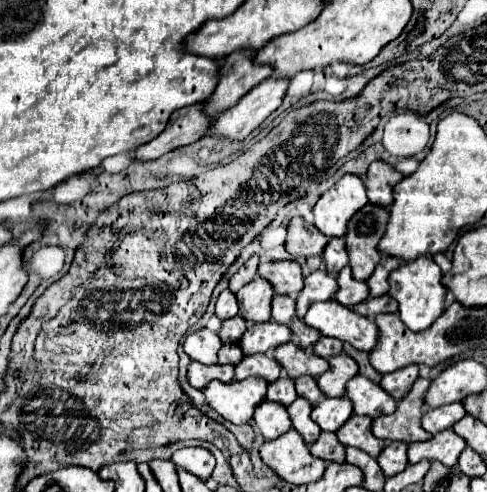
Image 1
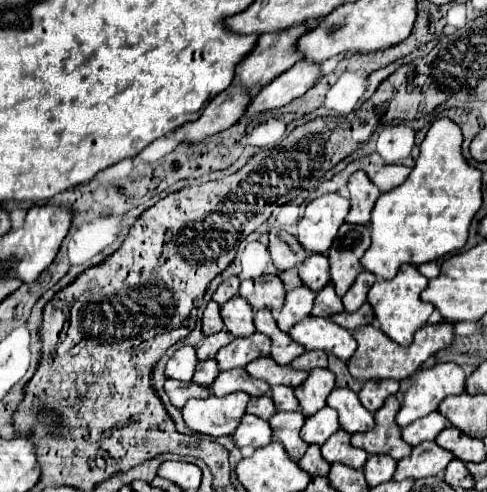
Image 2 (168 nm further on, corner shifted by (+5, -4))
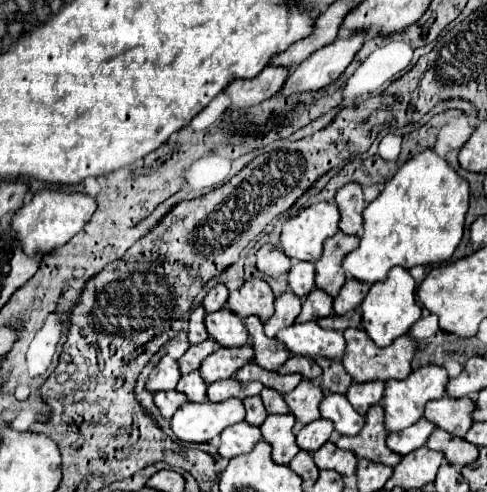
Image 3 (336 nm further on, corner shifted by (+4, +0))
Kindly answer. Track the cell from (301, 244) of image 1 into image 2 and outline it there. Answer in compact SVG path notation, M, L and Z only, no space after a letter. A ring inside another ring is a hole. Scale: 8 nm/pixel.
M270 234L270 244L268 244L268 252L270 252L270 258L276 266L276 270L290 270L294 266L300 266L300 262L306 258L306 254L300 250L300 252L292 252L290 246L286 242L282 242L278 238L278 234Z

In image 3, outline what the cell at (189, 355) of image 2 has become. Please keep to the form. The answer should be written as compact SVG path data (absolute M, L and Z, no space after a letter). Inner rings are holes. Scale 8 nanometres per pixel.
M165 354L165 356L159 360L159 364L153 368L153 372L149 374L147 388L149 388L151 392L175 390L179 378L181 378L181 372L177 370L177 360L171 358L169 354Z

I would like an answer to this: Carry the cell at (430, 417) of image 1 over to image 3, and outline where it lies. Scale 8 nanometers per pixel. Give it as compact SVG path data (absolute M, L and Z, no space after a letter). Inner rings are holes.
M421 418L419 422L415 422L413 426L401 430L401 432L391 432L387 446L393 452L405 456L405 454L417 450L419 446L423 446L433 430L435 430L435 426L427 418Z

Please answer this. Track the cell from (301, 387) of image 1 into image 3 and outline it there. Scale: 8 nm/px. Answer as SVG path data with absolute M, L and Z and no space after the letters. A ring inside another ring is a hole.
M265 388L261 392L261 398L263 398L263 404L265 404L265 408L267 408L269 414L285 414L285 412L289 412L289 406L285 406L283 396L277 394L277 390Z

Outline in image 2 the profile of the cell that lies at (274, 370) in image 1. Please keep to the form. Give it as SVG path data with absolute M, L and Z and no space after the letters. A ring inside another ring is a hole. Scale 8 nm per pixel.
M244 368L220 372L218 378L212 384L214 396L226 396L226 394L232 394L232 392L246 392L250 396L264 396L264 394L268 394L268 390L270 390L268 382L248 378L248 374L244 374Z

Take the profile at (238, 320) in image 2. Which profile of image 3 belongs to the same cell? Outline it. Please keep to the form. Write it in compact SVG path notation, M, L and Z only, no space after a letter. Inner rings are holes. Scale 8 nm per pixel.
M221 308L213 314L207 314L205 326L207 326L209 336L225 348L243 346L249 342L249 334L245 330L243 318L233 314L233 310L229 310L229 308Z

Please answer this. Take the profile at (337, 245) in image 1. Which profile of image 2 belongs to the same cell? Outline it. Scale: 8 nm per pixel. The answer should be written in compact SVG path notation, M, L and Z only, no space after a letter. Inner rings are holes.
M312 254L298 268L298 276L306 288L312 292L322 290L328 284L328 258L324 254Z

